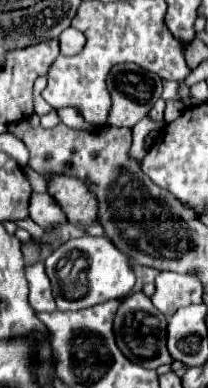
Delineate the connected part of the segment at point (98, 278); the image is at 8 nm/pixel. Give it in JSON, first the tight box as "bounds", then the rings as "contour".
{"bounds":[46,237,134,311],"contour":[[[76,237],[68,239],[56,247],[46,257],[46,273],[52,283],[56,307],[60,311],[78,311],[110,299],[122,299],[130,295],[134,287],[134,271],[128,263],[128,257],[120,253],[106,237]]]}

